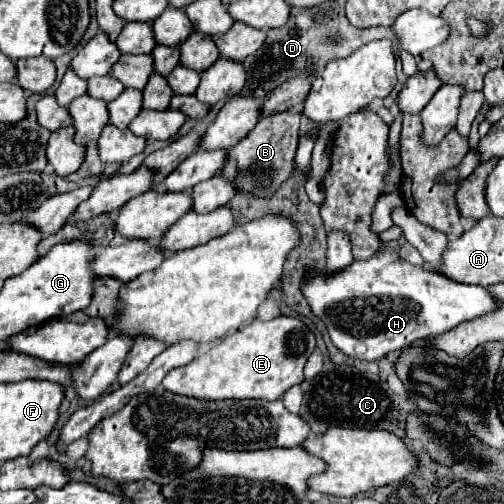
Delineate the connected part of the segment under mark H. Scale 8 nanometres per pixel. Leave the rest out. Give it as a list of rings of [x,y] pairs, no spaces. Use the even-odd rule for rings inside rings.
[[[378,251],[368,261],[354,261],[338,271],[324,271],[318,267],[304,267],[304,283],[302,295],[312,309],[312,313],[326,325],[334,347],[338,347],[344,355],[354,359],[378,361],[388,357],[390,353],[398,353],[408,349],[414,341],[426,339],[430,335],[438,335],[440,331],[448,331],[456,327],[456,323],[480,317],[496,309],[496,301],[484,287],[472,287],[464,283],[456,283],[436,271],[426,267],[416,267],[400,259],[398,253]]]

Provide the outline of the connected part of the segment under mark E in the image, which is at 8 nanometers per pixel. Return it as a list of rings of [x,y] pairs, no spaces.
[[[276,317],[270,321],[252,321],[234,335],[214,345],[206,355],[184,367],[172,369],[162,387],[176,395],[220,401],[220,399],[282,399],[286,389],[302,383],[304,363],[314,351],[314,333],[294,317]]]

